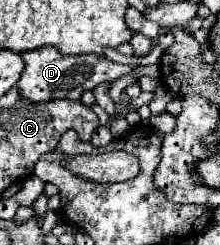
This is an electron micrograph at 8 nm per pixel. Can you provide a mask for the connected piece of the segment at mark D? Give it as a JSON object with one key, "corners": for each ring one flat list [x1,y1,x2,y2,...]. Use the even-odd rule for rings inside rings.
{"corners":[[41,47,41,49,33,49,23,53,23,61,25,61,25,71,21,75,21,79,17,81,21,95,27,97,27,101,31,103,45,103,51,99,79,99,83,95,83,91,93,89,95,85,103,83,103,81,115,81,121,75,129,73,129,75,137,75,139,77,151,77,151,79,159,79,159,65,121,65,121,63,113,63,109,59,105,59,103,55,63,55,59,53,55,47]]}

